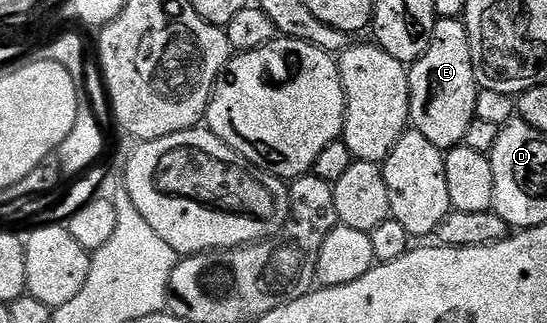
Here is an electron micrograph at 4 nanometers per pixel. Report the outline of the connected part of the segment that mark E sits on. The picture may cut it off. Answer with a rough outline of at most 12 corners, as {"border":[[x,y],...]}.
{"border":[[460,18],[436,20],[409,69],[410,124],[441,150],[490,155],[500,125],[480,88]]}

